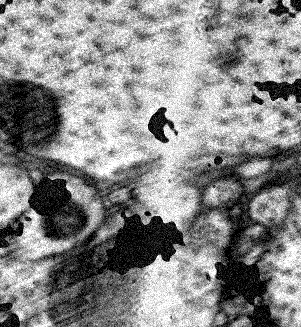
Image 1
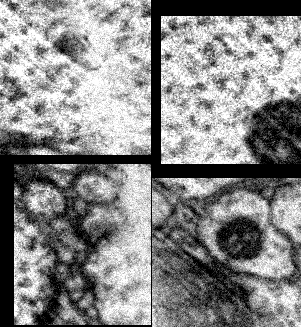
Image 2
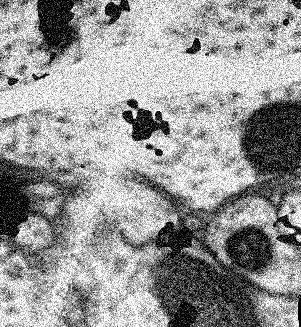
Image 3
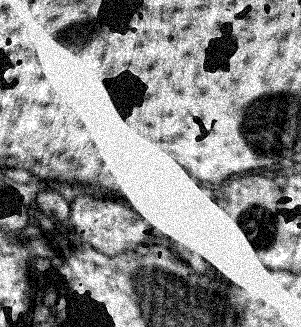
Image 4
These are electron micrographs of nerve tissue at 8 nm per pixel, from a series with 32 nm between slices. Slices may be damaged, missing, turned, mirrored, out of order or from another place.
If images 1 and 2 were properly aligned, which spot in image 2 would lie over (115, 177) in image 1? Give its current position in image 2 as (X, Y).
(187, 195)

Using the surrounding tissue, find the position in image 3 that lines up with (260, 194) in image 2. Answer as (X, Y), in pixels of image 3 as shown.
(267, 200)

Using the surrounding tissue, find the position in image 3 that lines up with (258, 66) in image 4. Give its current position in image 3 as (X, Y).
(249, 52)

